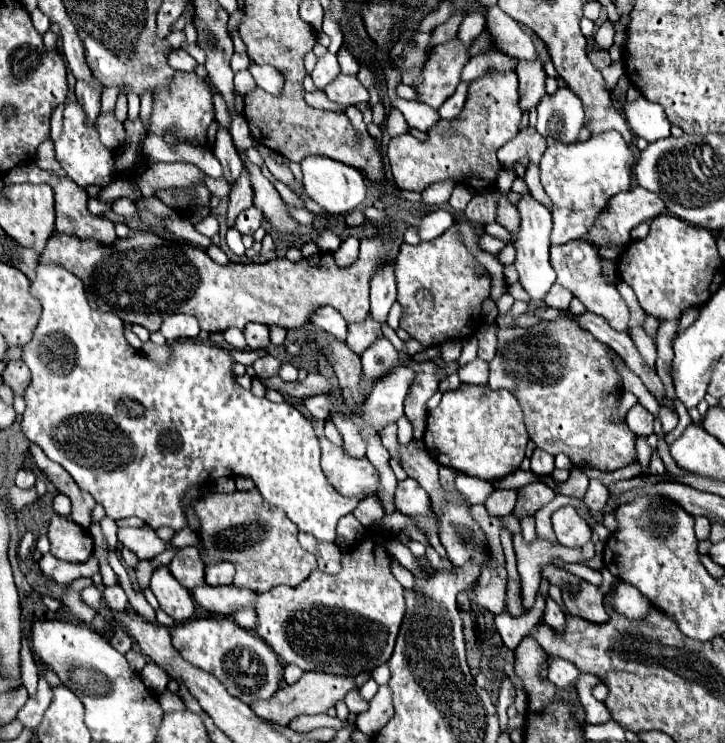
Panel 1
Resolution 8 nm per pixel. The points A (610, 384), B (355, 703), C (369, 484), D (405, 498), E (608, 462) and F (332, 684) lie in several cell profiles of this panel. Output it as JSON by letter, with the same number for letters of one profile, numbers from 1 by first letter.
{"A":1,"B":2,"C":3,"D":4,"E":1,"F":5}

